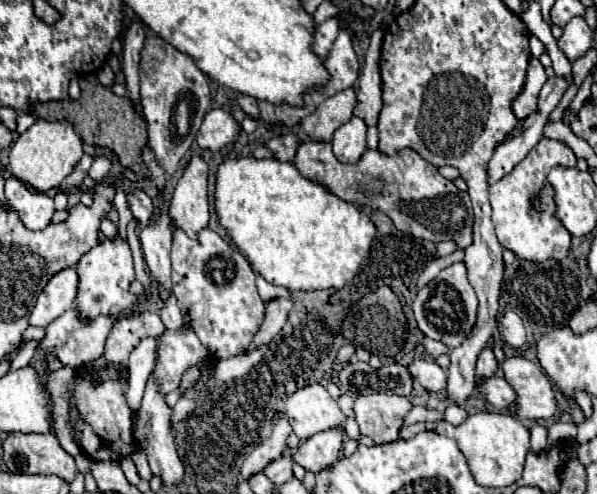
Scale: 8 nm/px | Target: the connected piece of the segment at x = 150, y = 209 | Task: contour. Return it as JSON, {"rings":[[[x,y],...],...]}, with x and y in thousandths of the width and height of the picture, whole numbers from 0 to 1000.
{"rings":[[[241,387],[214,391],[214,411],[218,411],[218,423],[221,423],[224,439],[235,451],[248,455],[258,443],[258,411],[255,411],[255,403]]]}

